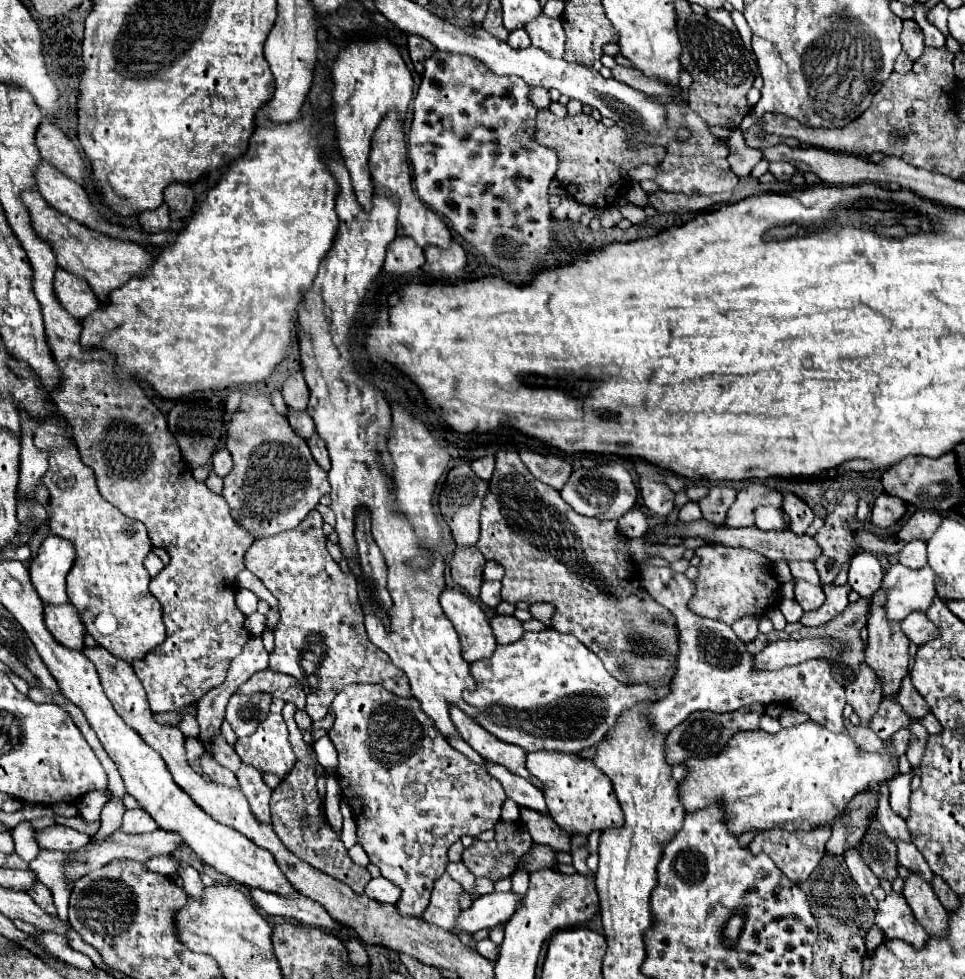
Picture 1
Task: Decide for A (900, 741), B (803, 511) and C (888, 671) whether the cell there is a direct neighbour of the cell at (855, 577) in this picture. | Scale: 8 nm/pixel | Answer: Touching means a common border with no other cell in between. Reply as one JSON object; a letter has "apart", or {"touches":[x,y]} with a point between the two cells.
{"A":"apart","B":"apart","C":{"touches":[874,592]}}

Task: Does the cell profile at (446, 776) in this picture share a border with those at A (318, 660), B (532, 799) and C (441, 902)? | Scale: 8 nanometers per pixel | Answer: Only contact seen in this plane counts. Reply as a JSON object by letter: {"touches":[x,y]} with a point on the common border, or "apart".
{"A":{"touches":[369,683]},"B":{"touches":[498,781]},"C":{"touches":[430,894]}}

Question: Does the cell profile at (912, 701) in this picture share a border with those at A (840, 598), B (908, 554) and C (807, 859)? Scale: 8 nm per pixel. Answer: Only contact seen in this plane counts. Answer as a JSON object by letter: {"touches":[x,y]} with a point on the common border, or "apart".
{"A":"apart","B":"apart","C":"apart"}

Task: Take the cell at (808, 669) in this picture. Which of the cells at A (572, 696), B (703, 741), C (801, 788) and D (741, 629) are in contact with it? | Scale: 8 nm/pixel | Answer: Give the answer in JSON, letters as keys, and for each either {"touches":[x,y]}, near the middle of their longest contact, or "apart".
{"A":{"touches":[666,694]},"B":{"touches":[700,711]},"C":{"touches":[825,725]},"D":{"touches":[737,635]}}

